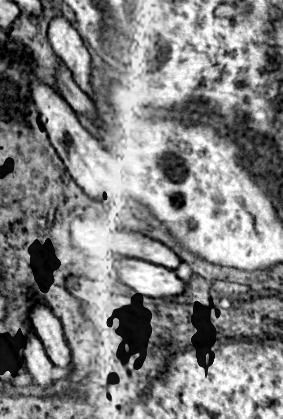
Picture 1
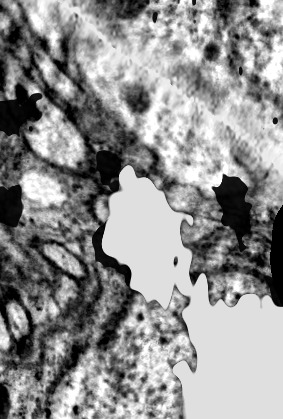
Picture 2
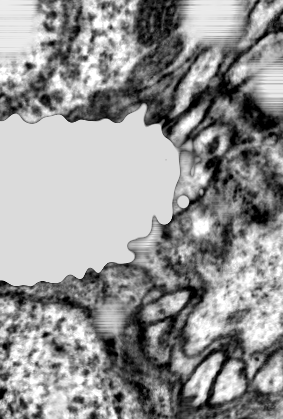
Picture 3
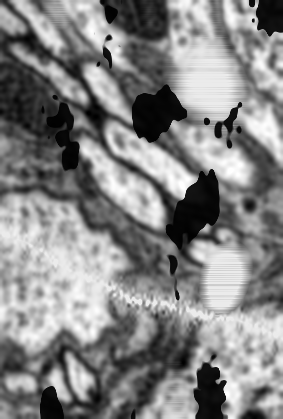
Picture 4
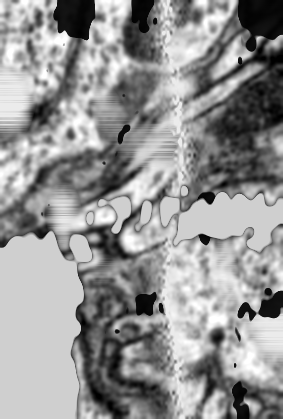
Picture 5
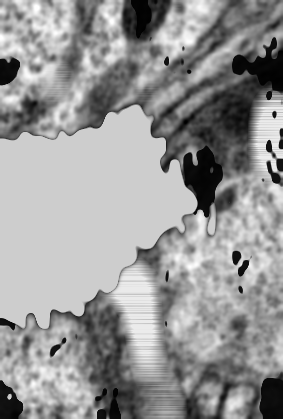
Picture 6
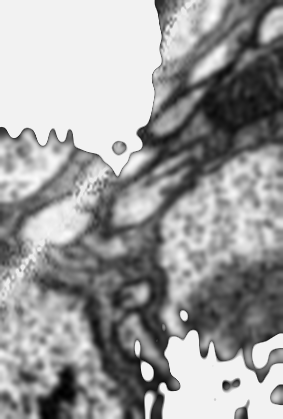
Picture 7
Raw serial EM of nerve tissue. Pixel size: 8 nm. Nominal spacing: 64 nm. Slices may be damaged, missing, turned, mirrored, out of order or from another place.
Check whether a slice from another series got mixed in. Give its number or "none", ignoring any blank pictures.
none

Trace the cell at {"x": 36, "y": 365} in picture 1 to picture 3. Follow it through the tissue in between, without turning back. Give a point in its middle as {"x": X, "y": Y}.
{"x": 230, "y": 385}

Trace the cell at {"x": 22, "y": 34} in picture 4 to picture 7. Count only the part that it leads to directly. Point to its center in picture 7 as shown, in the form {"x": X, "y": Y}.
{"x": 280, "y": 18}

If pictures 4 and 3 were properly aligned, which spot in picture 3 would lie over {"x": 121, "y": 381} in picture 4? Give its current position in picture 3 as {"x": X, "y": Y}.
{"x": 153, "y": 400}

